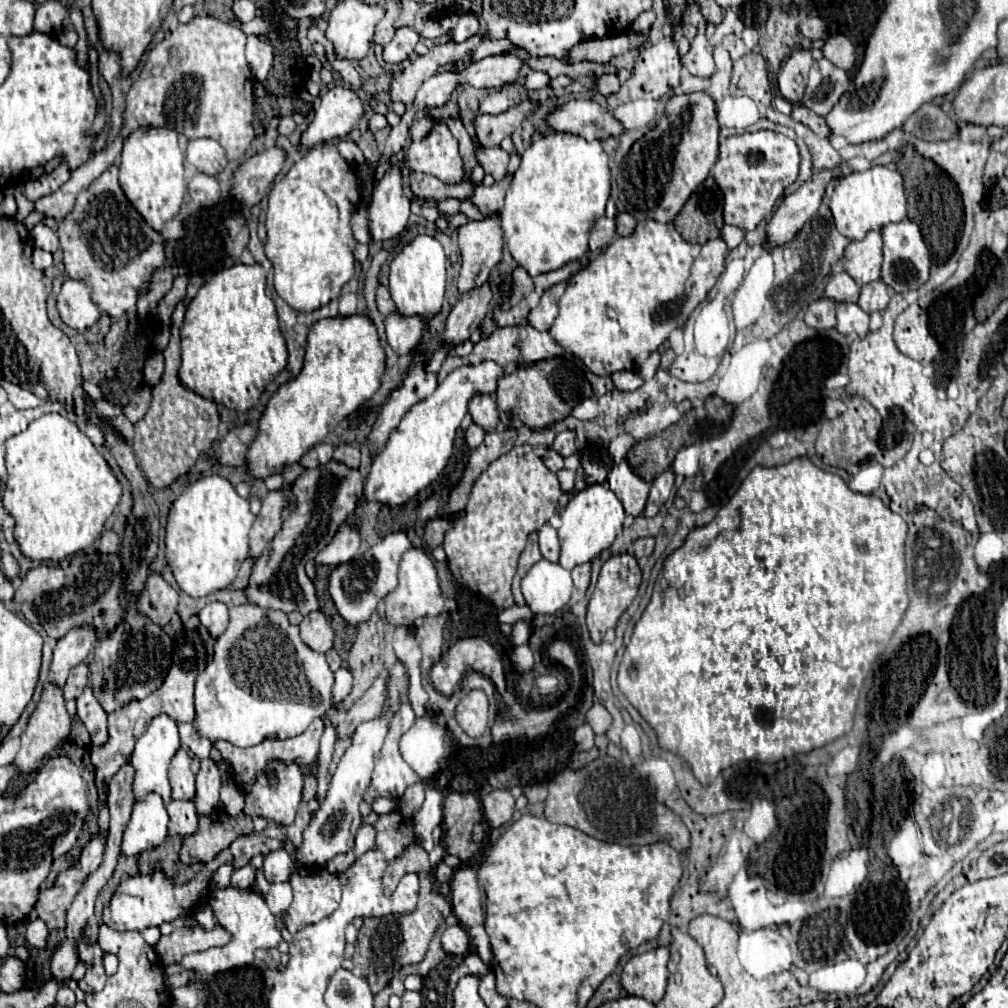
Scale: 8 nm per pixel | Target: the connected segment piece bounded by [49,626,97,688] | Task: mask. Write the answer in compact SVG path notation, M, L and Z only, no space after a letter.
M81 626L81 628L73 628L67 636L63 636L57 642L51 656L51 664L49 664L51 682L57 688L65 686L65 680L71 668L85 662L85 656L91 650L95 638L97 638L95 632L91 632L87 626Z

